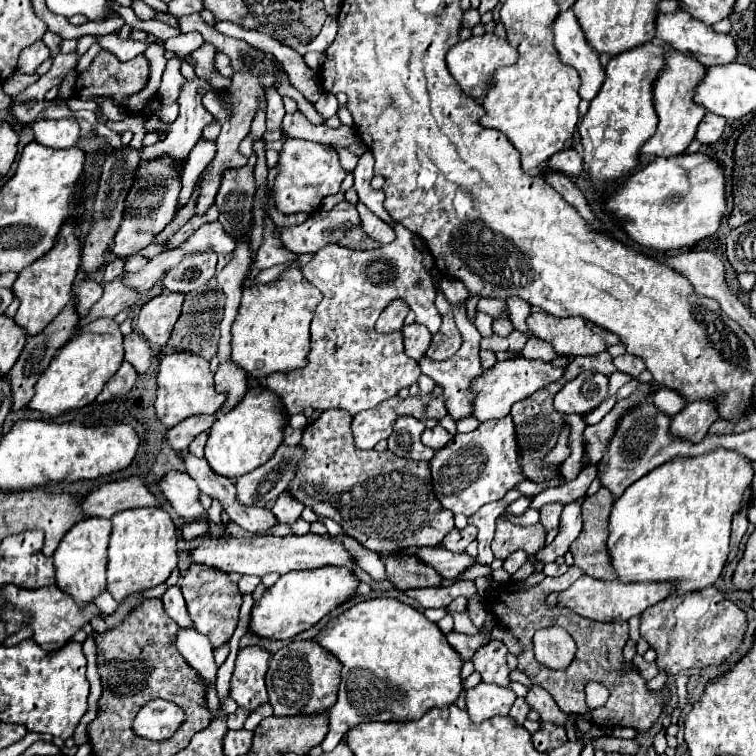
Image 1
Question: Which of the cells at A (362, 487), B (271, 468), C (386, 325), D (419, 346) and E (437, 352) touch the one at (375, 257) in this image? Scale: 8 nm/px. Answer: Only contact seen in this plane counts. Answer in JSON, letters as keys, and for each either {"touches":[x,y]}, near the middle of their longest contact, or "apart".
{"A":{"touches":[339,408]},"B":"apart","C":{"touches":[382,311]},"D":{"touches":[404,349]},"E":{"touches":[438,312]}}

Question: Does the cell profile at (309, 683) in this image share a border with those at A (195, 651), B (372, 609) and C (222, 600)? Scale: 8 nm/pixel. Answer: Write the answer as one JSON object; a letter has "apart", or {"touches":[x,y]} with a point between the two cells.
{"A":"apart","B":{"touches":[340,671]},"C":"apart"}

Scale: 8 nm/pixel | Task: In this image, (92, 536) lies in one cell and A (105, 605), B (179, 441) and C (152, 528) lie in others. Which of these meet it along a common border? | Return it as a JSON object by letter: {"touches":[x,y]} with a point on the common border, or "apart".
{"A":{"touches":[98,594]},"B":"apart","C":{"touches":[106,553]}}

